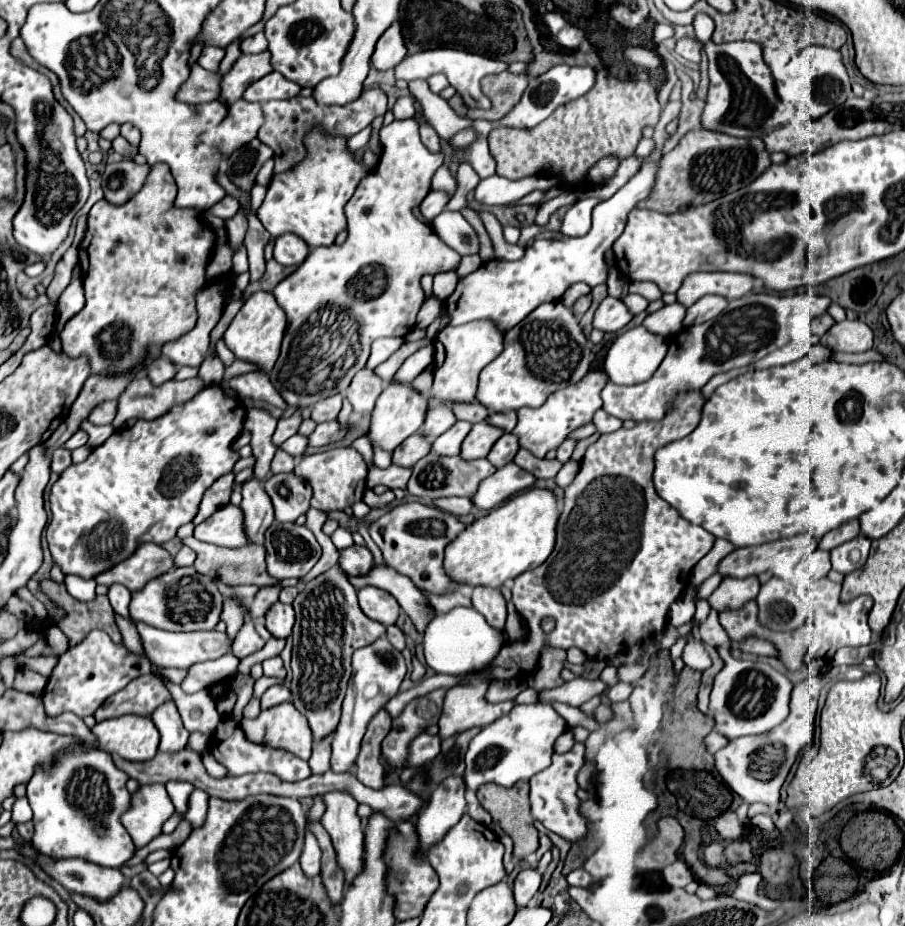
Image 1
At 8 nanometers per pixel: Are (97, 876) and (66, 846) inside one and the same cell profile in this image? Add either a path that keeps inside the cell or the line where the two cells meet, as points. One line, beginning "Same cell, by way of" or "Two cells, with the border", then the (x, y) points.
Two cells, with the border (41, 856), (55, 861), (79, 858), (102, 865), (103, 867), (120, 868)

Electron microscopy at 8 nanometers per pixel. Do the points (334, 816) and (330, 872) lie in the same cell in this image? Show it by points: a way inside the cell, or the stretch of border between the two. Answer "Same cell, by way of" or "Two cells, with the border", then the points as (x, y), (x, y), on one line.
Two cells, with the border (320, 820), (320, 824), (331, 836), (333, 847), (335, 847), (337, 852), (337, 861), (344, 869), (346, 888)

